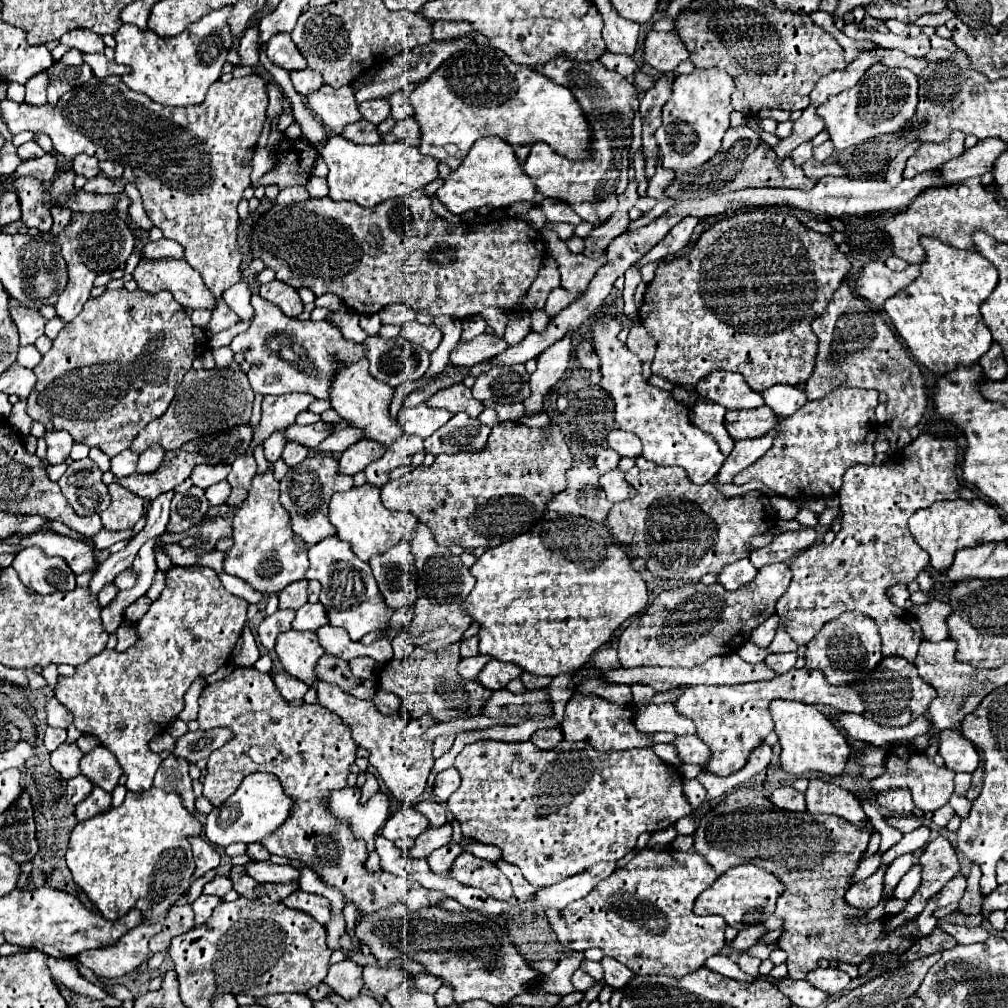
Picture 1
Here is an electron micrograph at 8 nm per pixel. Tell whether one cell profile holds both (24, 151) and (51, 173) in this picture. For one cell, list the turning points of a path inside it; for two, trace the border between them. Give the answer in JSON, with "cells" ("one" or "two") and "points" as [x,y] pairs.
{"cells":"two","points":[[22,161],[28,161],[29,159],[43,157],[43,155],[46,154]]}

